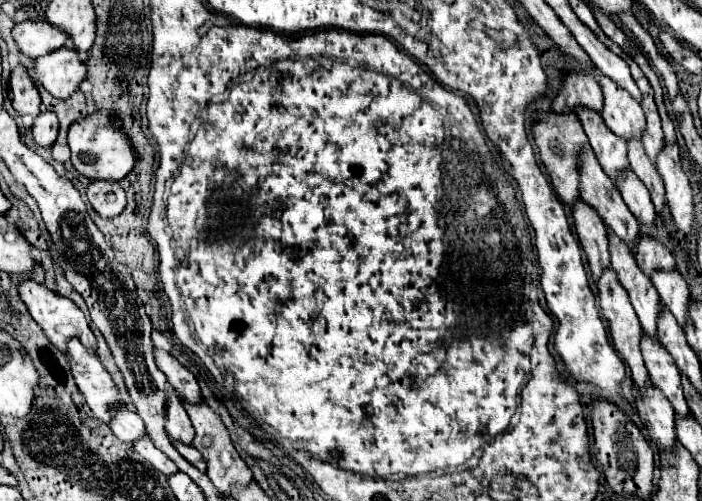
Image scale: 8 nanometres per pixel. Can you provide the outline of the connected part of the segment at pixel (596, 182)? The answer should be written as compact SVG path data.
M585 151L581 157L581 197L589 203L603 223L629 247L633 247L639 239L639 223L633 213L625 207L621 193L615 183L601 171L593 151Z

